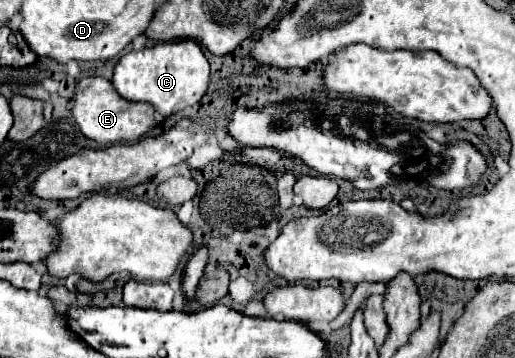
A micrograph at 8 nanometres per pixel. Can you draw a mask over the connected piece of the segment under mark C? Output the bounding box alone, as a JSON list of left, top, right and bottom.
[111,41,209,115]

